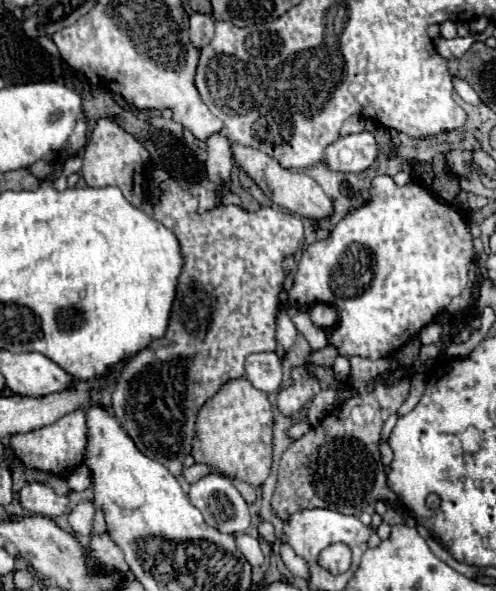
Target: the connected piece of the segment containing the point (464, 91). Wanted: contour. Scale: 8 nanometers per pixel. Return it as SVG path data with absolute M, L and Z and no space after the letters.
M452 77L452 85L454 85L454 91L464 99L464 101L468 101L468 103L480 103L480 99L478 99L478 95L476 95L476 91L472 91L472 87L464 81L464 79L460 79L460 77Z

